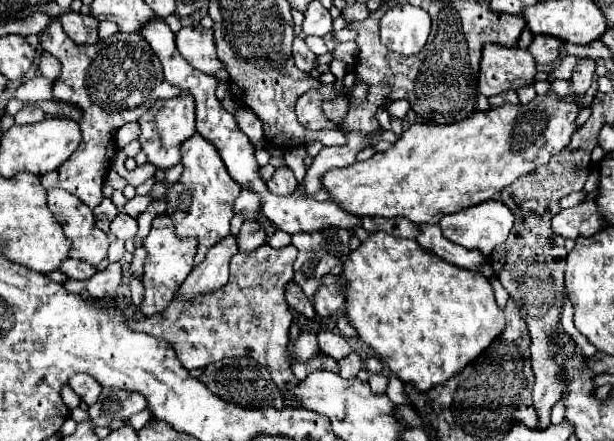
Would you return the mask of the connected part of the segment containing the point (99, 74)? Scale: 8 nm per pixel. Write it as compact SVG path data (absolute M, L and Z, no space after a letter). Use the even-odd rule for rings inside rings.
M55 18L45 28L45 36L41 34L41 48L61 62L61 74L53 82L53 98L81 110L79 128L83 136L79 148L69 156L69 160L53 172L43 174L41 184L47 190L63 188L93 210L103 200L101 186L117 152L113 132L127 122L139 120L145 108L149 108L155 100L177 96L179 88L171 86L163 78L161 62L141 34L117 32L93 46L79 46L65 36L61 22Z

